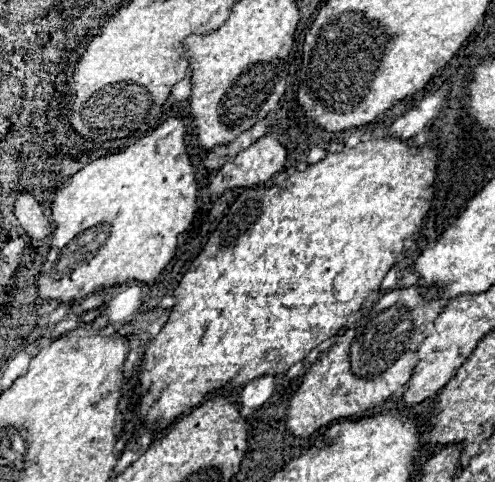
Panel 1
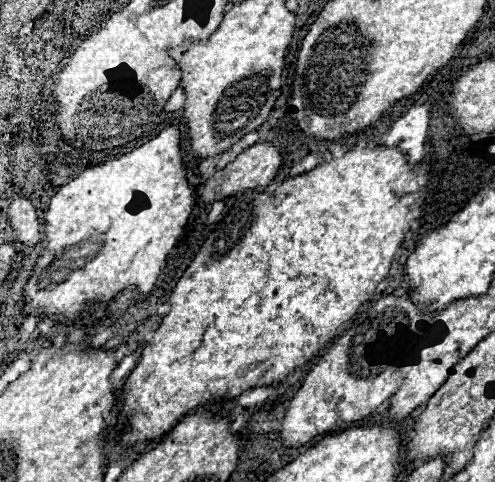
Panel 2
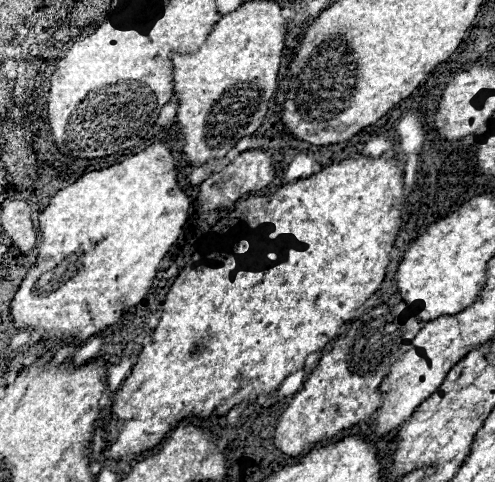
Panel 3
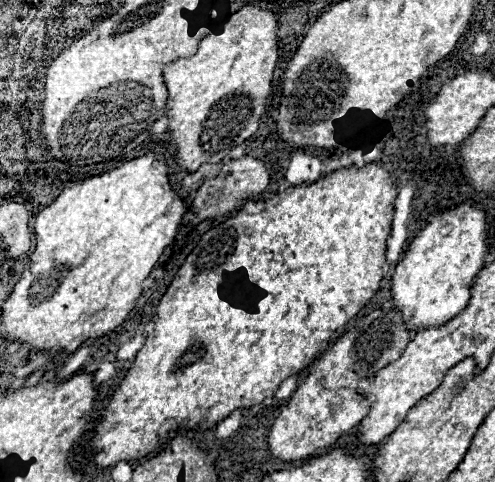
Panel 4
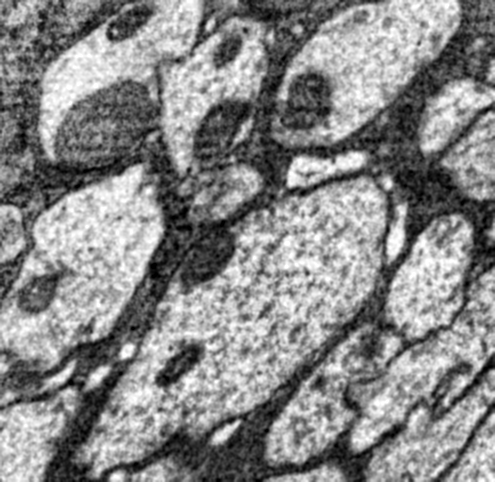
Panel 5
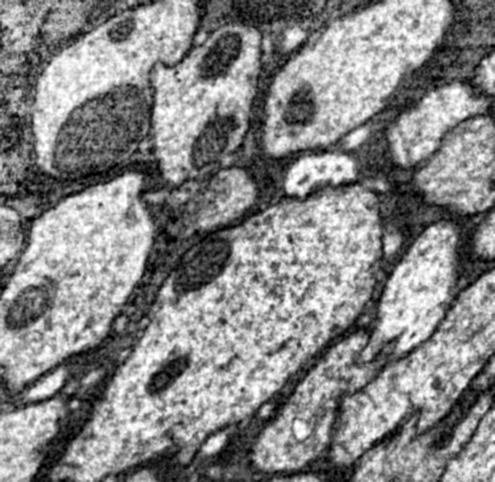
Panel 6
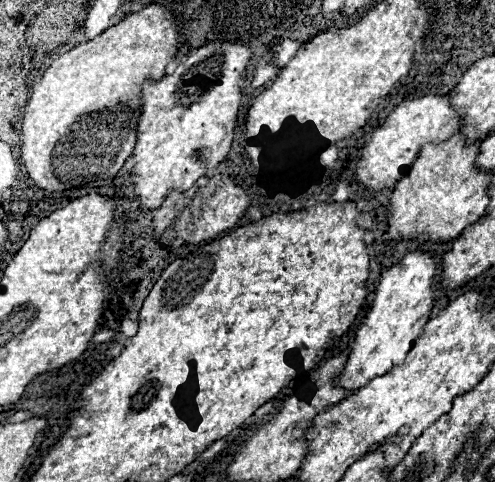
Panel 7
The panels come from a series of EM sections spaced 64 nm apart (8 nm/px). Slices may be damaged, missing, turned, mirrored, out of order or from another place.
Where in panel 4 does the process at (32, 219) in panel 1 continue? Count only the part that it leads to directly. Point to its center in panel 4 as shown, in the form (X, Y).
(11, 221)

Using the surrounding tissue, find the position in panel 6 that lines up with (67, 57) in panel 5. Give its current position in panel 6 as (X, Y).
(67, 57)

